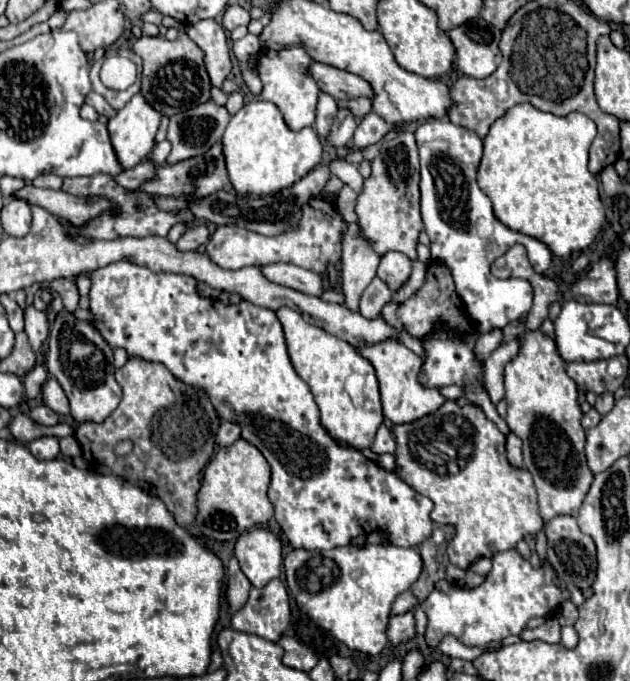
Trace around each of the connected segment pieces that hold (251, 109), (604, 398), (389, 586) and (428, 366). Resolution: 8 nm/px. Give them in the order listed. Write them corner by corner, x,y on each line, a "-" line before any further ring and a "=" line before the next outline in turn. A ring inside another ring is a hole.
264,100
248,102
242,106
242,110
238,110
232,116
232,120
224,132
222,144
224,144
228,176
238,194
260,194
260,196
276,194
276,192
292,186
296,180
300,180
304,174
308,174
314,166
318,166
322,162
322,154
324,154
320,138
312,126
302,128
298,132
290,130
278,110
278,106
272,102
264,102
=
612,392
600,394
598,400
596,400
596,404
594,404
594,408
596,408
600,414
608,414
608,410
612,410
612,406
614,406
614,394
612,394
=
350,544
332,550
292,550
284,558
284,568
288,590
294,594
300,610
304,610
314,622
344,642
350,650
376,656
388,644
386,630
392,616
392,602
418,580
422,572
422,558
416,548
398,548
392,544
365,544
357,548
=
440,330
440,332
426,336
422,340
422,344
426,348
426,356
424,356
420,382
424,386
432,386
432,388
442,388
442,386
450,386
450,384
464,386
468,382
480,382
482,380
482,364
474,356
474,342
476,342
476,334
462,338
448,330

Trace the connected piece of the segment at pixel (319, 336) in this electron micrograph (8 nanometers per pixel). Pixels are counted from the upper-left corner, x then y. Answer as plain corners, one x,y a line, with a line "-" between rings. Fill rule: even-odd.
280,308
276,316
284,328
292,366
296,368
298,376
310,386
314,400
320,408
322,426
328,430
328,434
332,434
336,442
344,446
350,446
356,450
370,448
378,428
384,422
374,366
352,344
328,334
326,330
320,330
318,326
308,324
300,314
296,314
296,310
-
352,372
358,372
364,376
364,388
362,388
364,402
354,402
346,390
346,378

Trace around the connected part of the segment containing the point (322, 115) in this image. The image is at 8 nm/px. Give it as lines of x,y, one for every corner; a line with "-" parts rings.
322,92
318,98
318,108
316,108
316,130
322,138
328,138
336,112
338,112
338,102
330,94

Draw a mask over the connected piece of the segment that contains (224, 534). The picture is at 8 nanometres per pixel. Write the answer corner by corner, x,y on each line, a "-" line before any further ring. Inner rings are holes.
238,438
234,444
218,448
204,470
204,482
198,492
198,516
194,522
194,536
208,536
216,540
236,540
244,530
268,522
274,516
274,506
268,498
270,464
262,452

